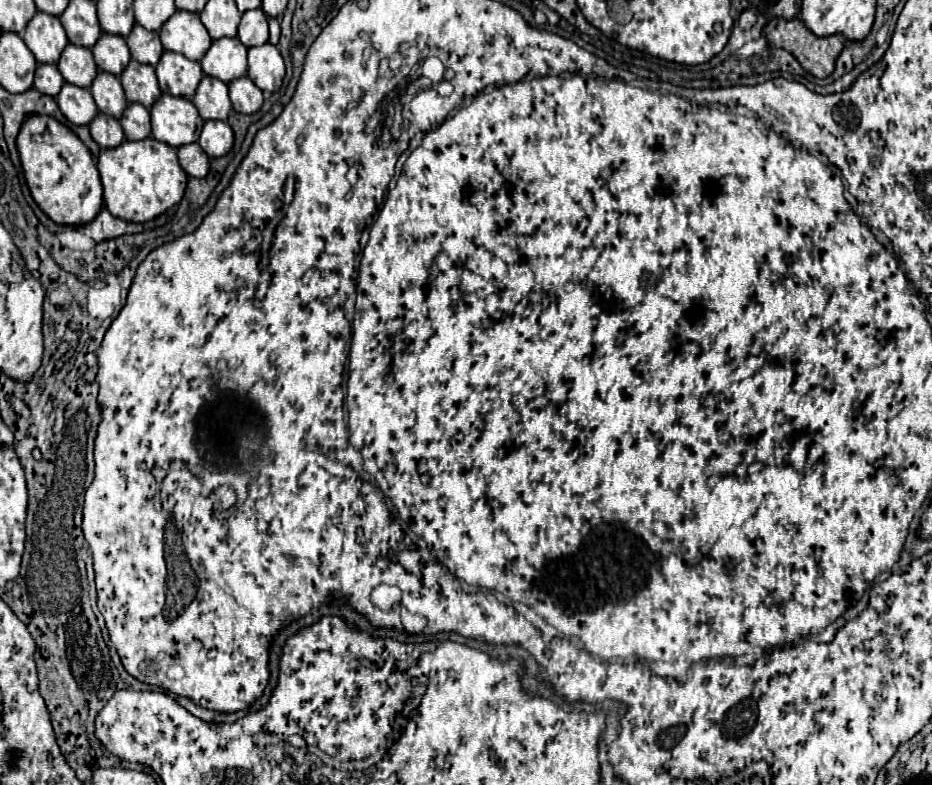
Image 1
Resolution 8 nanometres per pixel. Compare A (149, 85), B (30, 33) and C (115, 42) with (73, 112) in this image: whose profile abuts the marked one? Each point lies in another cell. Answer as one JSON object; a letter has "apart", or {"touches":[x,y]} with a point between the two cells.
{"A":"apart","B":"apart","C":"apart"}

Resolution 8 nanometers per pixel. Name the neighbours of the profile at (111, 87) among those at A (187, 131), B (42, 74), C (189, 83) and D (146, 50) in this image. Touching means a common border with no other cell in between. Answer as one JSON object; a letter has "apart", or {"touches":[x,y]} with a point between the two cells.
{"A":"apart","B":"apart","C":"apart","D":"apart"}

